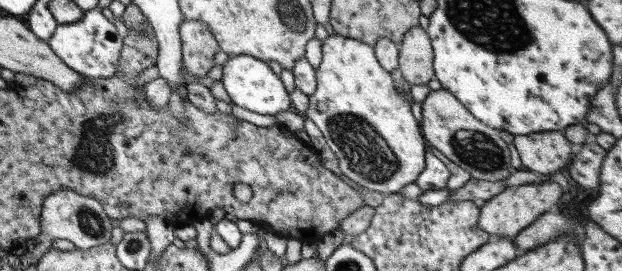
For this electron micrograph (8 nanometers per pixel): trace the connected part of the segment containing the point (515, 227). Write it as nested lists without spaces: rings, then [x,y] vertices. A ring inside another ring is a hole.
[[[541,183],[541,185],[519,185],[519,187],[507,187],[503,193],[487,199],[483,203],[483,207],[479,209],[479,219],[477,219],[477,227],[485,233],[491,235],[491,239],[495,237],[507,237],[513,239],[517,237],[523,229],[531,227],[533,221],[543,215],[545,211],[549,211],[561,197],[561,189],[555,183]]]

